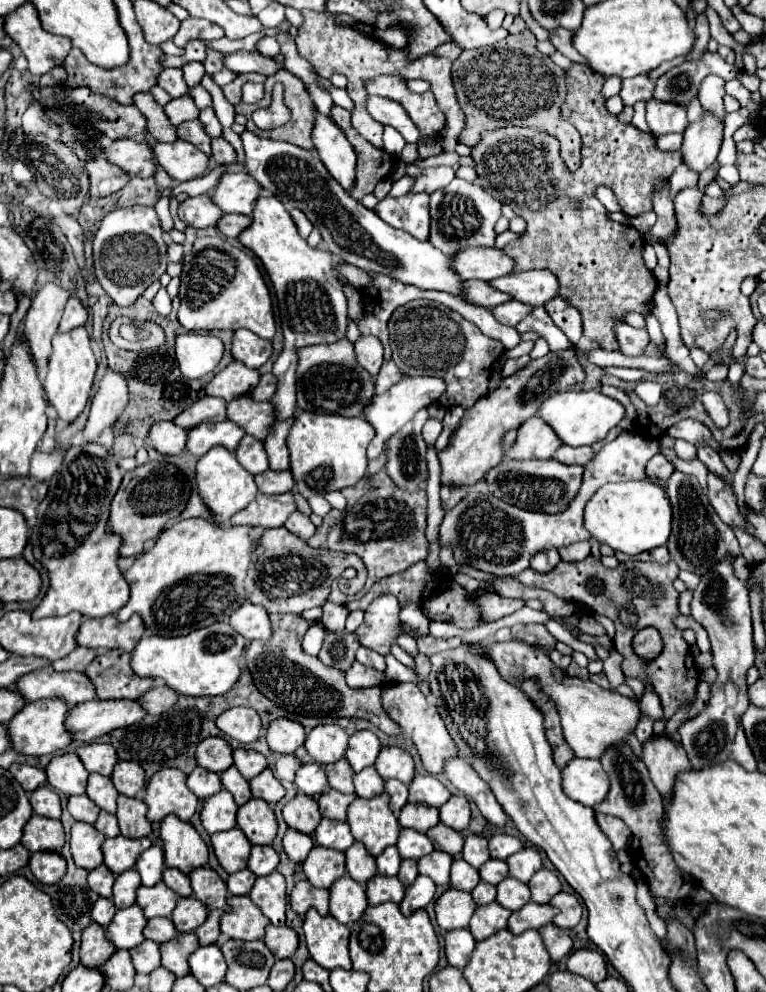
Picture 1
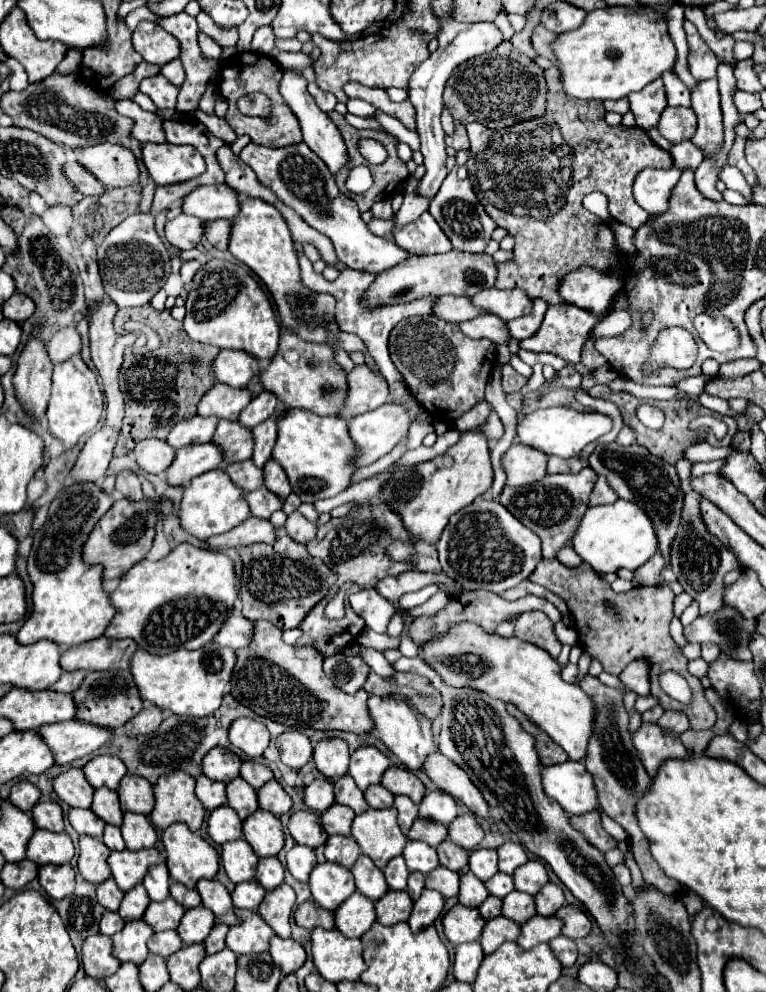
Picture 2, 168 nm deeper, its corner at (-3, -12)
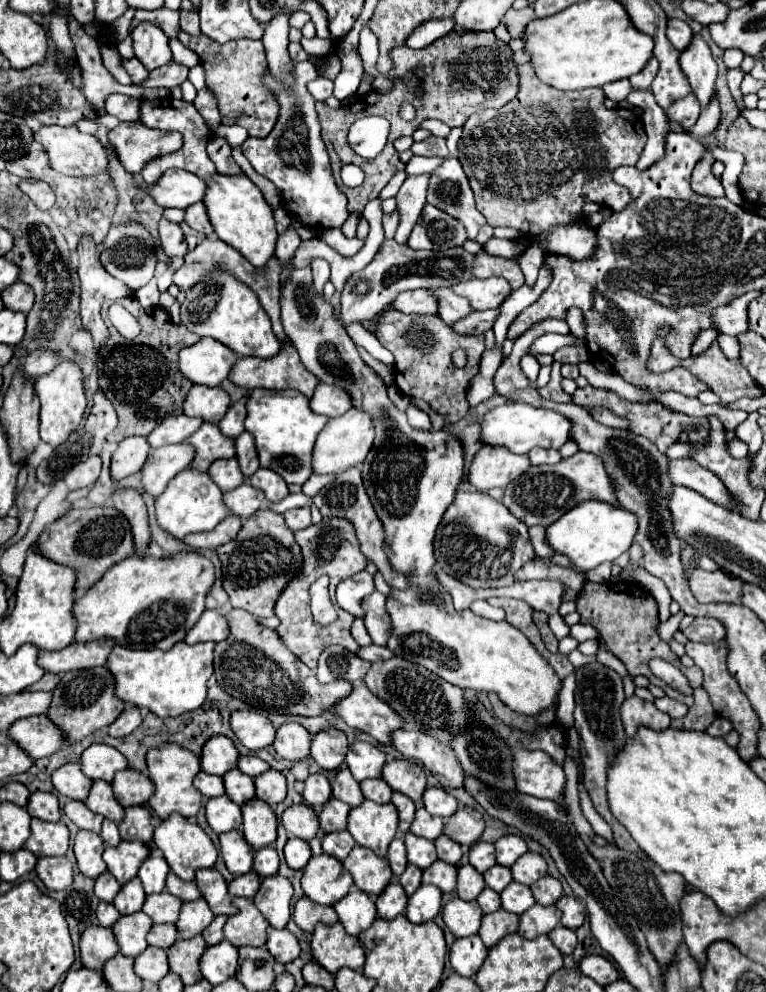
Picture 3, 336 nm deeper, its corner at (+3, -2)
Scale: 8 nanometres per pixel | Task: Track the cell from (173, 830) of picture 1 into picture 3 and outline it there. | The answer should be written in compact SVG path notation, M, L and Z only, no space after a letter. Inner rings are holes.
M170 814L166 820L162 820L162 824L154 830L154 844L162 850L170 870L182 880L194 880L196 870L212 866L218 858L218 850L210 836L198 824L186 820L180 814Z

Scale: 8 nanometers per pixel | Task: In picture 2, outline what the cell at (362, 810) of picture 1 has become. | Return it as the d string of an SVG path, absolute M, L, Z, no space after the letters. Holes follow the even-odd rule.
M368 808L358 814L352 822L352 836L362 848L362 854L372 858L378 868L384 868L394 856L400 856L406 846L406 836L396 824L396 808Z

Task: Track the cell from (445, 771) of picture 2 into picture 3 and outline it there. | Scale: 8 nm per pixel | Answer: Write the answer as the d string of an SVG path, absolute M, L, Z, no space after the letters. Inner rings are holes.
M402 728L392 734L392 746L404 758L420 762L426 770L430 770L444 788L462 786L462 766L458 764L448 744L428 734L410 732Z

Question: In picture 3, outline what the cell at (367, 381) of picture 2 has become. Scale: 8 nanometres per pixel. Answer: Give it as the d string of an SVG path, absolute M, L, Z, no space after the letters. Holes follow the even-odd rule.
M318 384L310 398L310 410L328 418L342 416L350 408L352 408L352 398L346 394L346 390L338 386Z

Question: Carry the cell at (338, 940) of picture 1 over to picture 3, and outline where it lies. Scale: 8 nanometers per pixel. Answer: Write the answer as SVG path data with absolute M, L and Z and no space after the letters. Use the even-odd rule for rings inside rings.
M340 922L332 926L318 924L310 946L314 960L330 974L336 974L340 968L360 970L366 960L360 940L356 936L350 936Z

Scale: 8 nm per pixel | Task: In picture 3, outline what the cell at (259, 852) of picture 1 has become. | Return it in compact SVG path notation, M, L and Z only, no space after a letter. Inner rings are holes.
M266 846L254 854L254 872L260 878L274 876L278 872L278 854L272 846Z

